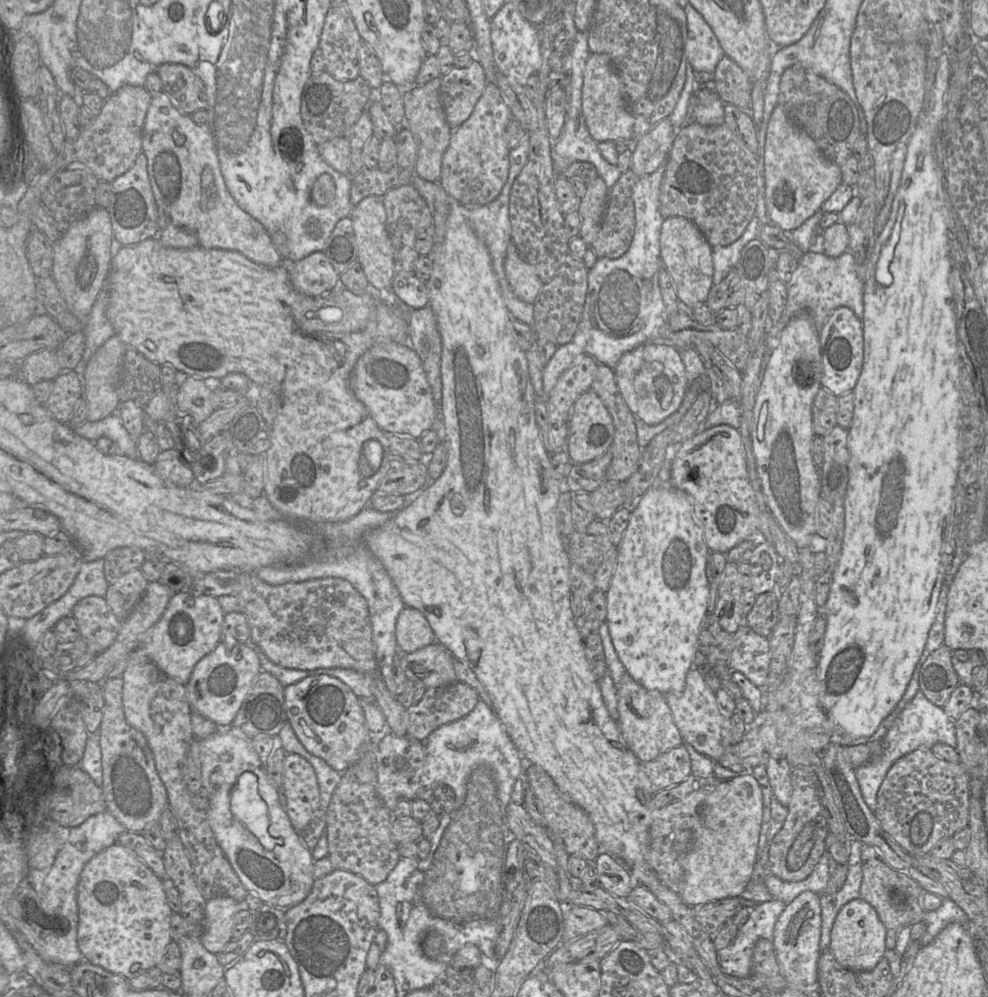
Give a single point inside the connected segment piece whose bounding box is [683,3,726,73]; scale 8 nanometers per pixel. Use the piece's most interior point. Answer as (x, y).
(703, 51)

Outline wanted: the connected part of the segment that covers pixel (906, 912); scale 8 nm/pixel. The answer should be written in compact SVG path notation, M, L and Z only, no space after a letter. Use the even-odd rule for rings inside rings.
M863 845L861 864L863 878L860 898L876 910L886 928L886 949L894 950L901 929L922 921L924 911L920 907L919 897L924 891L911 877L888 866L872 846Z

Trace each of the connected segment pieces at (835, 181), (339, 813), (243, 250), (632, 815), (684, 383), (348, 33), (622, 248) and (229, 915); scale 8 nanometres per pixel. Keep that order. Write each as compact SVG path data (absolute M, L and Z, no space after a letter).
M778 104L768 122L764 147L764 198L770 222L784 231L795 230L820 210L841 182L840 166L826 159Z
M344 773L326 809L328 857L336 869L359 875L377 886L387 879L401 857L391 836L393 812L382 802L376 785L344 777Z
M163 91L152 97L144 127L142 152L148 160L148 175L158 208L161 244L172 249L223 249L238 251L249 260L265 266L278 267L284 260L260 222L238 206L230 194L220 170L220 163L208 124L196 124L191 115L182 112Z
M452 204L446 220L446 232L441 244L434 243L428 253L432 261L432 273L426 282L430 306L435 314L441 334L441 380L442 399L440 419L445 430L447 462L441 476L431 481L427 488L408 506L396 511L383 526L368 532L363 539L366 547L377 557L392 578L406 606L420 610L428 620L436 636L455 658L471 668L487 690L492 707L521 757L541 767L555 782L560 792L581 807L591 819L600 853L609 854L635 879L636 871L649 871L646 861L651 825L651 785L642 771L641 763L627 747L618 721L612 719L605 707L599 680L595 677L585 655L585 644L574 621L571 608L570 558L566 544L559 531L557 504L565 489L564 479L553 469L550 454L543 445L535 416L536 394L530 379L525 352L515 341L511 331L512 316L506 307L500 285L495 276L486 245L477 237L467 220L466 206Z
M646 342L624 353L614 371L626 404L635 417L649 425L657 425L674 414L689 387L680 350L664 343Z
M346 4L330 7L320 36L325 71L340 81L359 76L361 35Z
M628 169L609 190L601 228L589 247L598 258L617 259L629 249L635 229L632 188L639 179Z
M217 897L206 902L205 931L201 943L213 954L221 952L232 940L234 921L241 903L231 897Z

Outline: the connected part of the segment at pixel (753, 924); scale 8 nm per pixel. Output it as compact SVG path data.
M772 899L750 908L750 917L739 928L733 943L717 951L719 964L725 974L738 978L750 976L756 943L762 938L773 942L776 922L786 906L784 902Z

